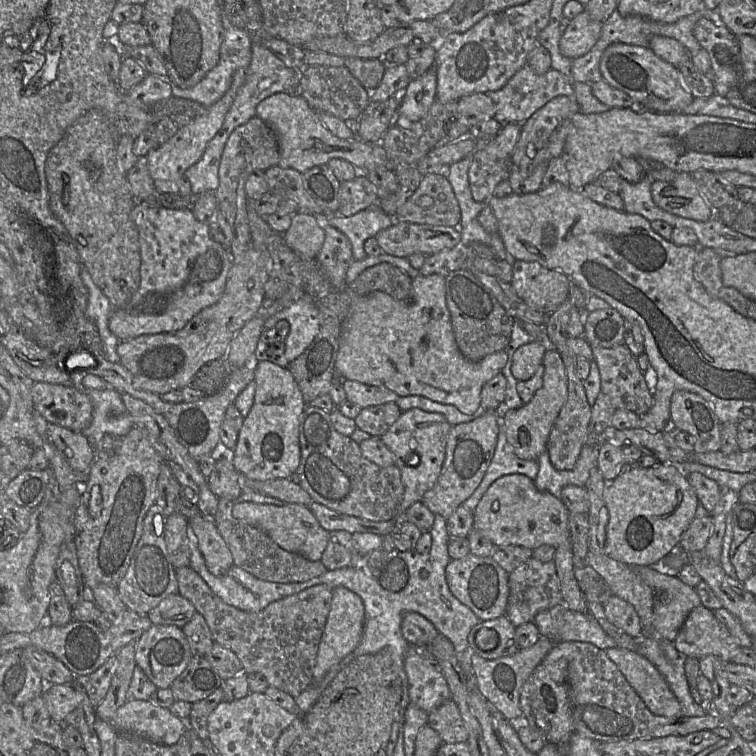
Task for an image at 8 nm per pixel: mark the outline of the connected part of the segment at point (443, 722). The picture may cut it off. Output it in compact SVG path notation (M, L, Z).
M452 699L428 713L428 726L439 734L444 743L467 742L467 728Z

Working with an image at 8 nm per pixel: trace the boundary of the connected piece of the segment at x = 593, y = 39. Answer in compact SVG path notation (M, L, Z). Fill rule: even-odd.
M584 10L569 24L560 39L561 53L576 59L588 53L601 36L602 22L592 19Z

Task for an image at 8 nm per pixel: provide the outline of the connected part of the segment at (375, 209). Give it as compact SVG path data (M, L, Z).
M376 203L349 217L331 214L323 217L321 221L344 233L351 242L353 258L362 260L367 257L364 249L366 240L393 225L396 219Z

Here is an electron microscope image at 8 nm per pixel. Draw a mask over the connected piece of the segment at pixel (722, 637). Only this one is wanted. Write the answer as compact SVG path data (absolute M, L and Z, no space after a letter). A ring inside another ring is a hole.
M702 604L690 611L676 638L672 642L677 651L687 657L690 656L700 659L706 655L716 655L720 657L724 663L730 662L733 651L741 647L739 640L716 618L713 610Z

